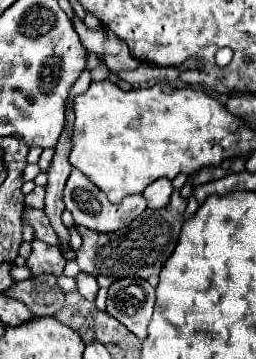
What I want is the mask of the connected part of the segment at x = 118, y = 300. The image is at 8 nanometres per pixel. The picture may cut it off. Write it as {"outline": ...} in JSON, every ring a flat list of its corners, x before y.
{"outline":[[126,277,118,279,108,289,106,311,118,319,140,341,148,337,148,323,154,311,156,293,146,279]]}

